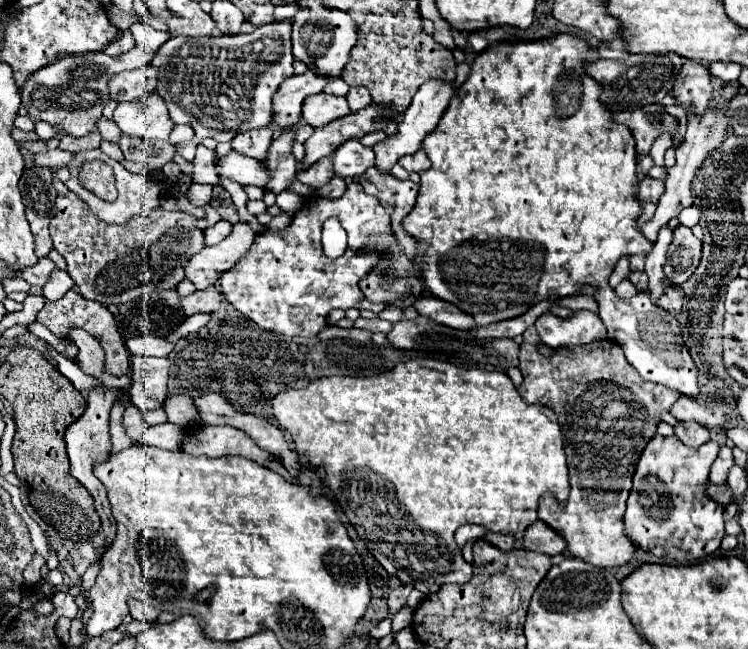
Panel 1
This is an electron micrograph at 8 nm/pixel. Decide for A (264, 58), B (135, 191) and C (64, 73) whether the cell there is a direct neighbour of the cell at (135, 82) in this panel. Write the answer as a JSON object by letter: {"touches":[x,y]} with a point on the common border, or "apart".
{"A":{"touches":[157,74]},"B":"apart","C":{"touches":[118,73]}}

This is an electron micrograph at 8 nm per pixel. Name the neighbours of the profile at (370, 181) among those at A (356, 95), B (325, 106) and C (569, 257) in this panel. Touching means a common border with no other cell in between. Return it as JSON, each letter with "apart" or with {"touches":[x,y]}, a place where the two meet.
{"A":"apart","B":"apart","C":{"touches":[407,214]}}

